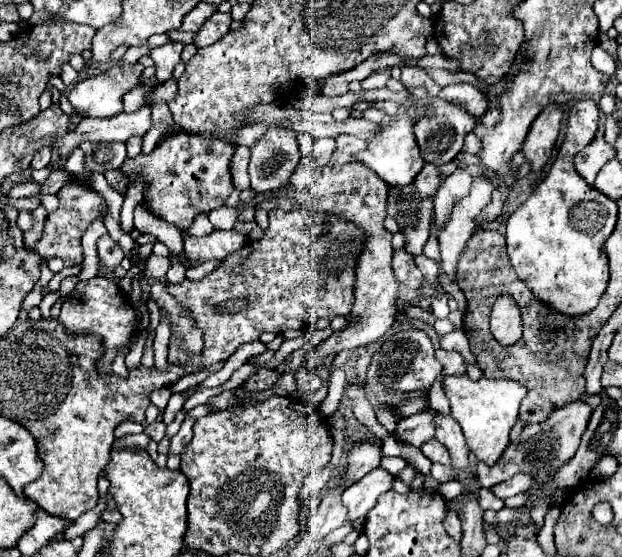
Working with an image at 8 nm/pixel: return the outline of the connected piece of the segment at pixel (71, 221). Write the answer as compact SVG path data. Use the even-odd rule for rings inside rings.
M73 180L71 184L63 186L57 194L59 198L59 208L51 214L47 214L47 222L45 222L45 230L41 240L35 244L35 250L43 256L43 258L61 258L65 262L65 266L77 266L83 262L83 248L81 248L81 236L85 232L85 228L95 220L95 218L103 218L105 216L105 200L101 200L101 194L97 194L93 188Z

